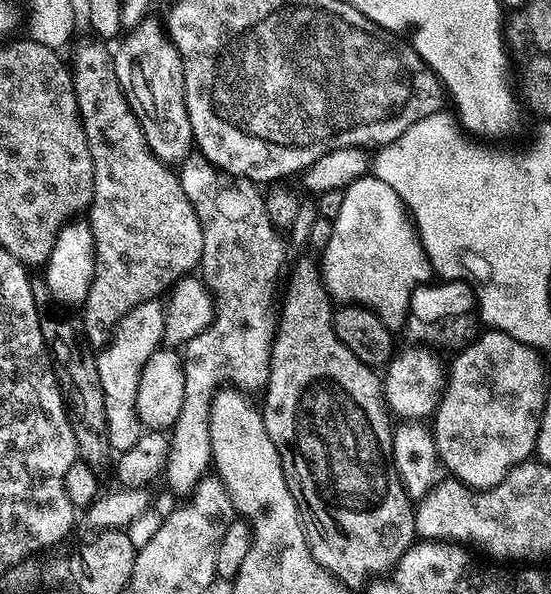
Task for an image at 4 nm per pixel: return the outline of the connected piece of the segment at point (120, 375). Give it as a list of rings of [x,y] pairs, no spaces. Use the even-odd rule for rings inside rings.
[[[159,300],[147,301],[121,319],[112,335],[112,340],[96,353],[98,375],[102,379],[102,391],[106,399],[108,420],[108,443],[113,450],[123,451],[138,443],[142,426],[138,419],[138,379],[142,379],[142,367],[146,359],[161,348],[164,340],[165,306]]]

